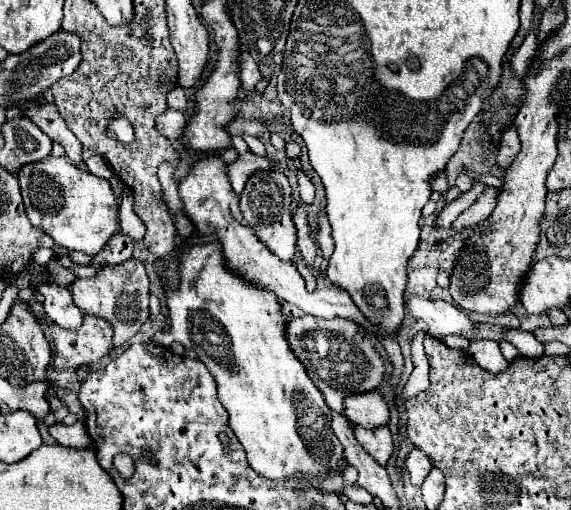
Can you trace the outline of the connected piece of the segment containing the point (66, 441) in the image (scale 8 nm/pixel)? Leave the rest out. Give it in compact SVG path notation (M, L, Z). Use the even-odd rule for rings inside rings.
M76 422L72 426L66 426L66 424L54 424L50 426L50 434L52 438L66 446L66 448L76 448L76 450L84 450L84 448L90 448L92 446L92 440L90 436L86 434L86 424L84 422Z

